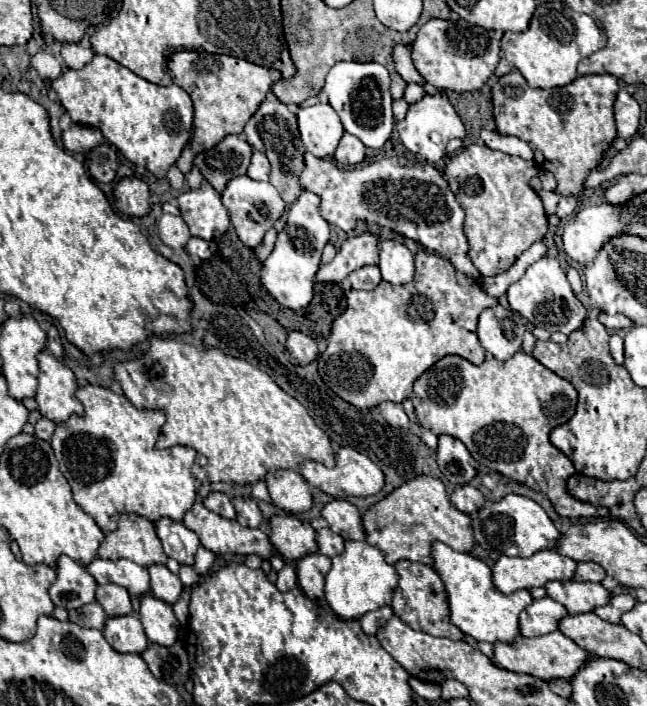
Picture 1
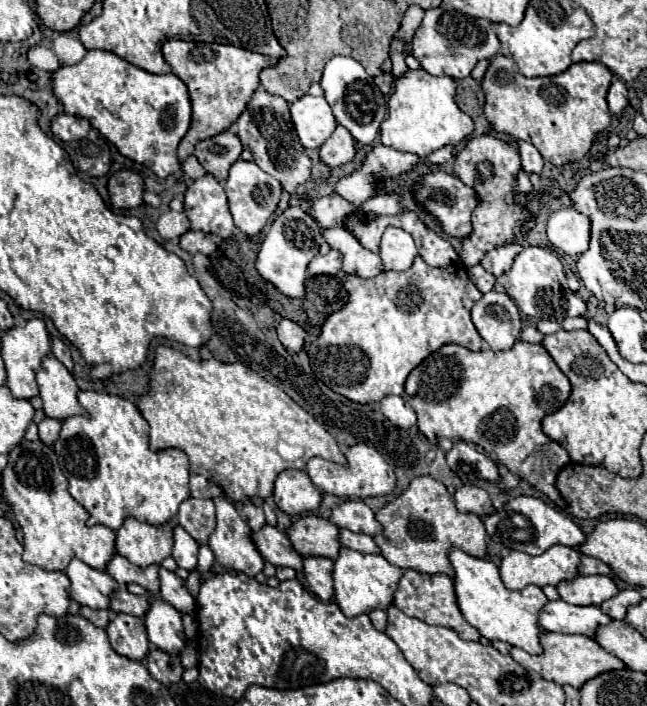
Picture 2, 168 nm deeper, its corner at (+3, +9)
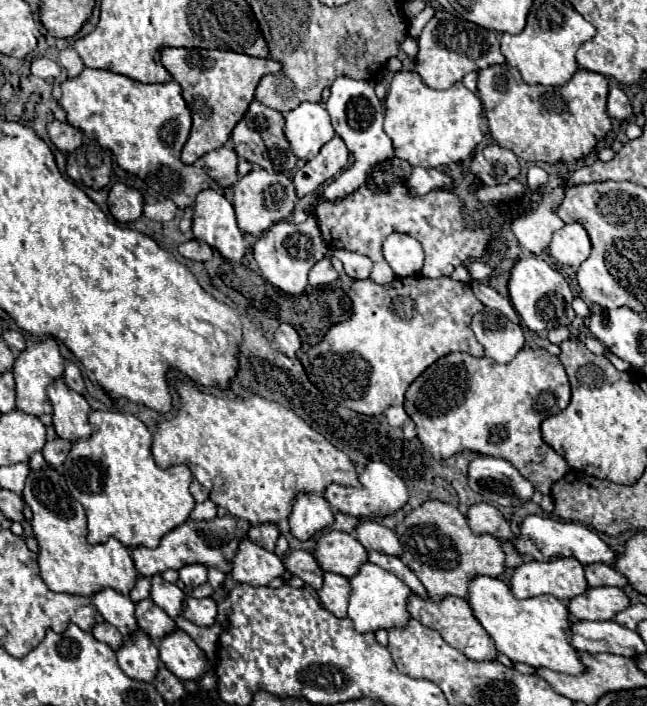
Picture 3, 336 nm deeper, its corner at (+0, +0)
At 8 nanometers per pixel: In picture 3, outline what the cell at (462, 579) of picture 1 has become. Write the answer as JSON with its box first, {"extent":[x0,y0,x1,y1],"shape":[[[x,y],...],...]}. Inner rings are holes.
{"extent":[468,575,584,675],"shape":[[[478,575],[468,583],[468,603],[474,611],[474,617],[494,639],[496,649],[512,661],[528,663],[532,667],[546,667],[568,675],[584,671],[584,665],[580,665],[578,659],[578,651],[568,645],[568,633],[564,633],[570,625],[568,609],[556,597],[536,595],[520,601],[510,593],[510,587],[504,581]]]}

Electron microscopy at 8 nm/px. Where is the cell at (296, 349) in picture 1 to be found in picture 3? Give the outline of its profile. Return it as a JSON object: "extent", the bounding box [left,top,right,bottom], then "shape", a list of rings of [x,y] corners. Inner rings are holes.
{"extent":[274,323,302,359],"shape":[[[282,323],[282,325],[276,329],[276,333],[274,333],[274,341],[276,341],[276,345],[280,347],[280,351],[282,351],[284,355],[288,355],[290,359],[296,357],[298,349],[300,349],[300,345],[302,345],[298,333],[296,333],[294,327],[288,325],[288,323]]]}

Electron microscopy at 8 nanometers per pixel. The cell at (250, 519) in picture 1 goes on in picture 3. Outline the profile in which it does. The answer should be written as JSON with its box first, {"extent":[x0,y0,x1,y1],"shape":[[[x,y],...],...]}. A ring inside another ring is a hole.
{"extent":[248,523,280,551],"shape":[[[260,523],[260,525],[252,525],[248,529],[248,537],[250,541],[254,541],[256,545],[268,549],[268,551],[274,551],[276,547],[276,539],[278,539],[280,531],[274,523]]]}

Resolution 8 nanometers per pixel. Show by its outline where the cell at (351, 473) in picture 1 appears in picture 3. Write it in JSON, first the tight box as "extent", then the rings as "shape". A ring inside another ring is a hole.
{"extent":[322,461,408,517],"shape":[[[370,461],[364,471],[360,473],[360,483],[362,487],[342,487],[342,485],[328,485],[322,493],[322,497],[332,503],[334,509],[346,515],[354,517],[372,517],[372,515],[390,515],[396,513],[406,501],[408,501],[408,489],[404,481],[382,461]]]}

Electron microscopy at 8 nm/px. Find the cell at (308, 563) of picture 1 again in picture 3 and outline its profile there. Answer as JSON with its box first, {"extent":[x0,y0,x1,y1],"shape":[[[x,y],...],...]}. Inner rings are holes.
{"extent":[318,573,348,617],"shape":[[[324,573],[324,585],[318,591],[322,605],[336,617],[346,617],[348,607],[348,579],[336,573]]]}

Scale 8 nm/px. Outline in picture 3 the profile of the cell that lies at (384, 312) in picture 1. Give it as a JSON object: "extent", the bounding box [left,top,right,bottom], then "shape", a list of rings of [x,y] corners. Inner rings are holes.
{"extent":[302,277,484,415],"shape":[[[404,277],[394,279],[388,285],[378,285],[372,279],[354,281],[348,297],[352,299],[352,317],[330,327],[322,343],[310,347],[302,355],[302,365],[312,381],[322,381],[326,391],[338,405],[344,405],[356,413],[380,415],[390,405],[402,405],[408,385],[434,361],[452,353],[464,351],[474,357],[484,355],[484,347],[472,337],[470,321],[472,315],[484,309],[476,299],[470,285],[454,281],[450,277],[428,279],[428,277]]]}

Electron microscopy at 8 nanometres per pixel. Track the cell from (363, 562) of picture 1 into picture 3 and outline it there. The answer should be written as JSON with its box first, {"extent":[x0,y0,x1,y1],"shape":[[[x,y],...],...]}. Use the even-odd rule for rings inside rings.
{"extent":[348,563,410,633],"shape":[[[364,563],[360,565],[358,573],[350,577],[350,605],[348,605],[348,617],[352,619],[354,627],[360,633],[366,631],[376,631],[376,629],[390,629],[390,627],[404,627],[406,621],[410,619],[406,611],[406,599],[410,595],[408,585],[400,581],[396,575],[380,569],[374,563]]]}

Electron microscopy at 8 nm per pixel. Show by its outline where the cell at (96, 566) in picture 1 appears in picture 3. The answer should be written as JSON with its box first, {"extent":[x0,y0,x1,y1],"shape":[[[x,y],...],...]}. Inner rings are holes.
{"extent":[150,575,186,619],"shape":[[[154,575],[152,577],[152,589],[150,589],[150,597],[152,601],[166,611],[172,619],[176,619],[180,615],[182,609],[182,601],[186,597],[186,593],[182,589],[178,589],[174,583],[168,583],[162,579],[162,575]]]}

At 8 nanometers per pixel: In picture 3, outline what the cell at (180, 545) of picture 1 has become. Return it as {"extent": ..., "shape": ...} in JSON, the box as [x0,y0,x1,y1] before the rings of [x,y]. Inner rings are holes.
{"extent":[180,563,206,589],"shape":[[[192,563],[192,565],[184,565],[180,569],[180,579],[184,581],[184,585],[188,589],[194,589],[202,583],[206,583],[206,567],[200,563]]]}

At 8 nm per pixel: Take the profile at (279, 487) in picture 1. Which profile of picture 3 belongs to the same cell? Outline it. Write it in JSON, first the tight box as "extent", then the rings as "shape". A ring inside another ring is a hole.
{"extent":[288,493,334,541],"shape":[[[298,493],[292,501],[292,513],[288,517],[290,533],[306,541],[314,533],[332,525],[334,515],[330,511],[330,503],[320,493]]]}

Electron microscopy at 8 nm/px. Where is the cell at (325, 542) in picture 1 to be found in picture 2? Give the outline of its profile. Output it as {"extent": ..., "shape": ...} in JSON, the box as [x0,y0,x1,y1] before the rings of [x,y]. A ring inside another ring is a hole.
{"extent":[339,530,381,554],"shape":[[[341,530],[339,534],[339,540],[343,546],[351,548],[351,550],[357,550],[357,552],[369,552],[369,554],[381,554],[381,550],[377,548],[375,540],[367,534],[355,534],[351,530]]]}

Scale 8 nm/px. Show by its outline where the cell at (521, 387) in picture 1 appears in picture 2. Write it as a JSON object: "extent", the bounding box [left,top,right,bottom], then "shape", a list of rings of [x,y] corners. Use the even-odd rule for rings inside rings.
{"extent":[405,342,571,508],"shape":[[[515,342],[513,348],[507,352],[493,352],[491,348],[473,352],[459,344],[441,346],[409,374],[405,382],[405,392],[409,396],[411,408],[417,414],[417,428],[429,440],[459,438],[471,442],[483,448],[487,454],[495,454],[497,460],[513,474],[517,474],[521,480],[527,480],[539,492],[547,494],[559,508],[565,508],[565,502],[559,496],[559,490],[555,488],[555,478],[559,470],[569,462],[569,454],[563,446],[543,434],[541,420],[567,402],[571,394],[571,384],[555,364],[551,354],[543,348],[543,344]]]}

